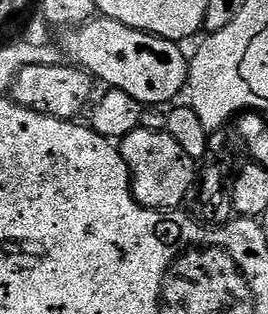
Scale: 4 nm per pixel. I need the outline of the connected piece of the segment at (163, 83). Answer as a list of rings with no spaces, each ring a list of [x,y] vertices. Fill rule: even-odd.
[[[103,16],[93,17],[92,21],[77,25],[65,34],[68,35],[64,38],[64,50],[72,57],[69,59],[75,65],[81,70],[87,70],[93,79],[100,81],[101,78],[105,87],[126,92],[126,96],[134,96],[134,100],[138,100],[145,107],[160,108],[165,105],[163,102],[175,103],[179,99],[176,97],[182,92],[185,93],[190,62],[186,54],[184,58],[177,43],[160,38],[156,34],[148,34],[144,30],[135,30],[118,20]]]

